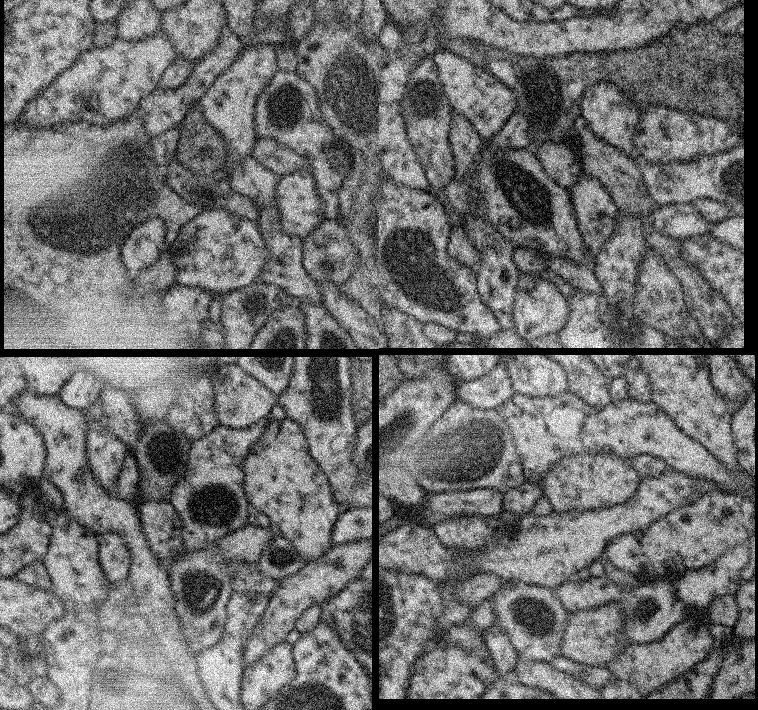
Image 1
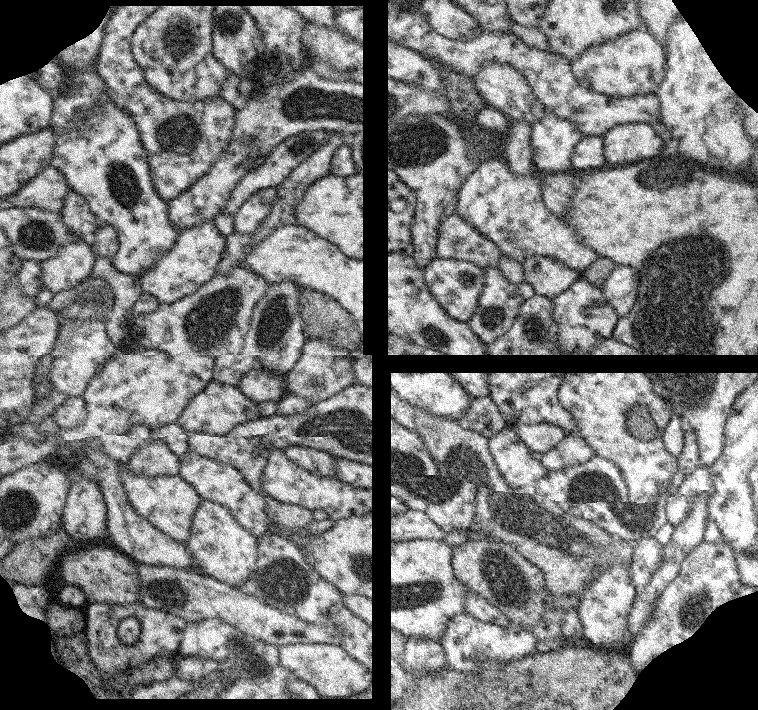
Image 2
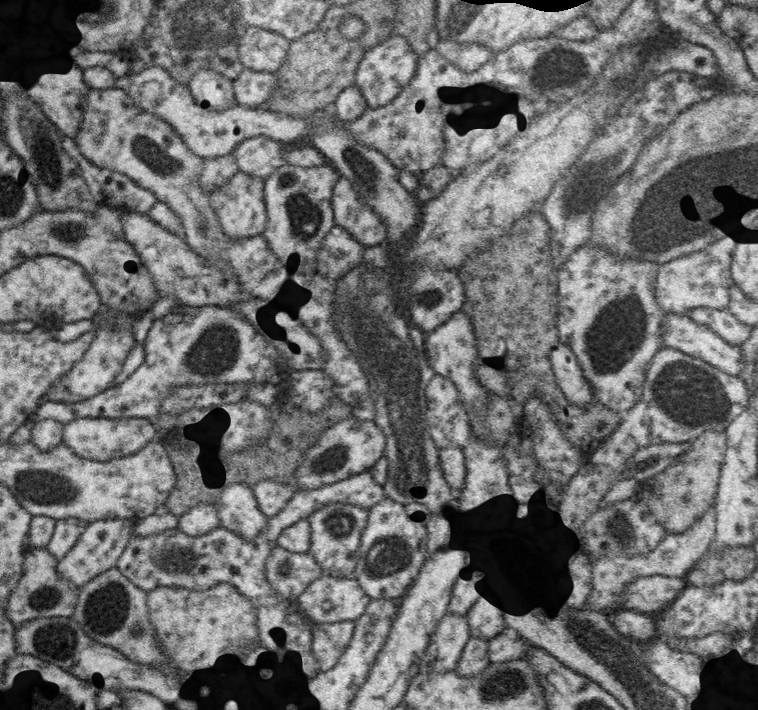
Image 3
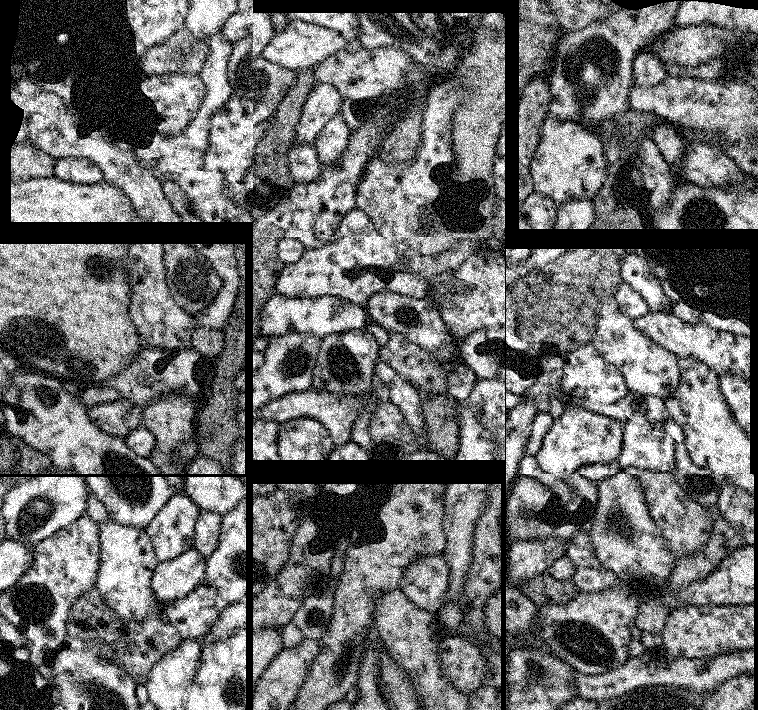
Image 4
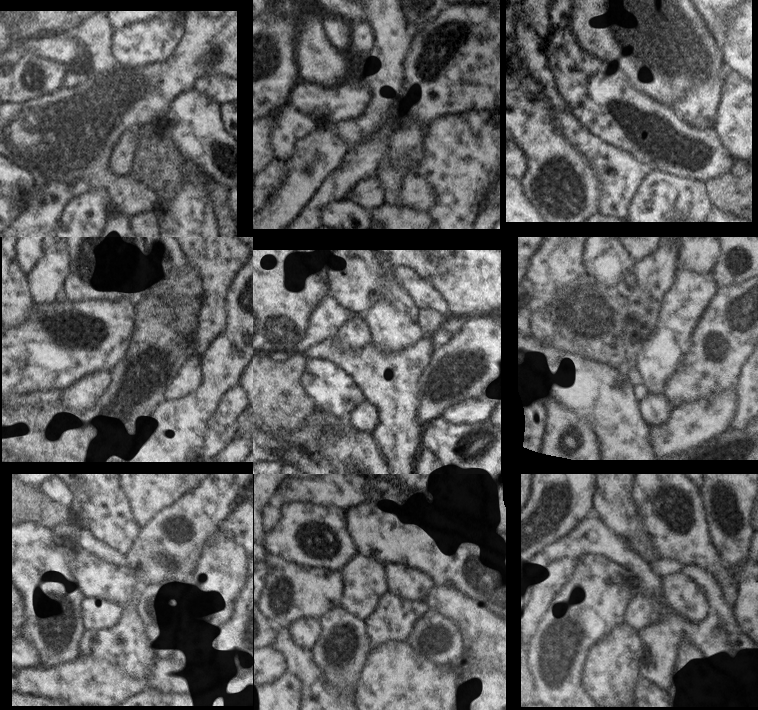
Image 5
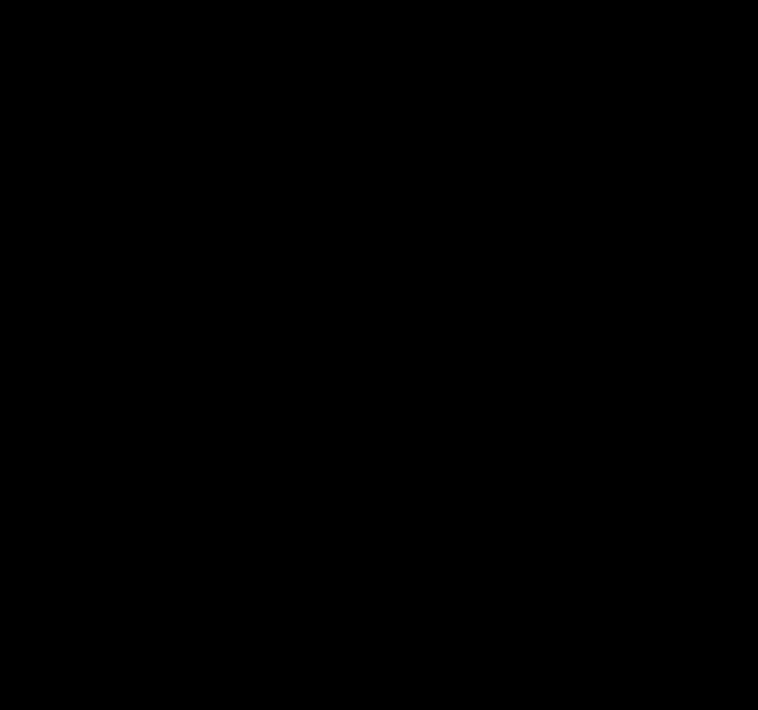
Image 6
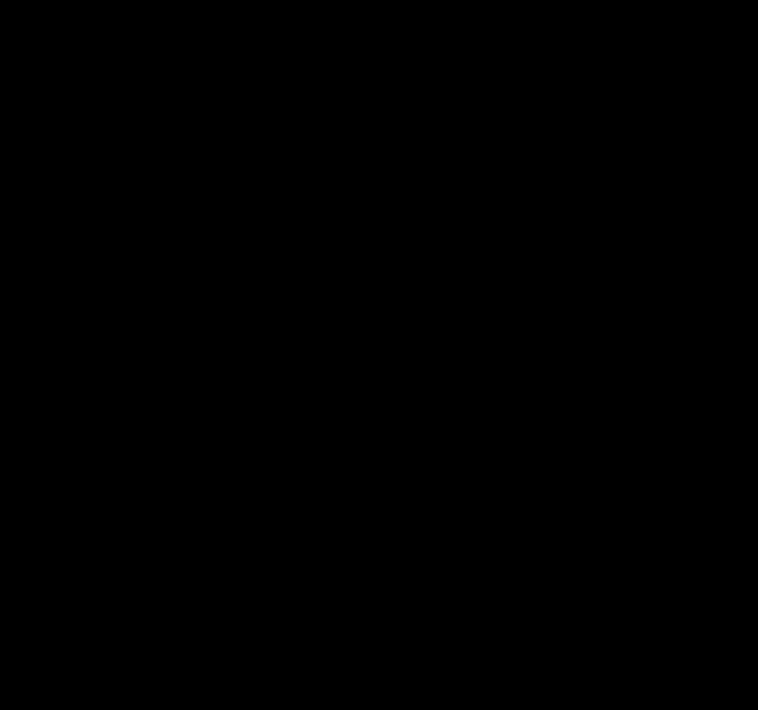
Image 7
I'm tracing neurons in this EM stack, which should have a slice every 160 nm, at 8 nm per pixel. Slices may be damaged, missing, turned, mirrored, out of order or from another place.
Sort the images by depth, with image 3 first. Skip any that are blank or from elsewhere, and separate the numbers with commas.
3, 5, 4, 1, 2

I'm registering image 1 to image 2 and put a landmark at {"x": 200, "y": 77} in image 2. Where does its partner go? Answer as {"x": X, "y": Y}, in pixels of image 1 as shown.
{"x": 314, "y": 669}

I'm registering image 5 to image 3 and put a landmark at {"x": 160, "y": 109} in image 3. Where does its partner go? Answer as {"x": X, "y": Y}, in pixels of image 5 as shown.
{"x": 680, "y": 340}

